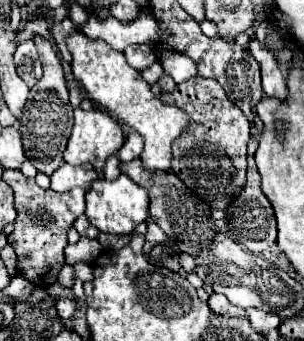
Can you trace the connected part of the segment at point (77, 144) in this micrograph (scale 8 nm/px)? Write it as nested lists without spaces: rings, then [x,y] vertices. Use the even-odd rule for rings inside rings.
[[[74,110],[74,128],[64,150],[64,162],[78,166],[90,162],[98,172],[124,144],[122,128],[102,110]]]

